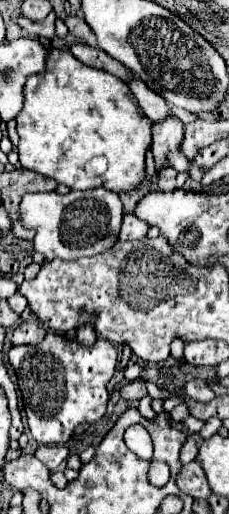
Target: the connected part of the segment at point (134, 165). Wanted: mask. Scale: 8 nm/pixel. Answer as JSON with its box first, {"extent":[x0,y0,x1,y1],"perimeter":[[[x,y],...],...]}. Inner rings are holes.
{"extent":[17,49,153,193],"perimeter":[[[51,49],[47,69],[27,77],[23,97],[23,109],[17,115],[23,167],[79,191],[105,187],[119,193],[141,183],[153,121],[139,113],[129,87],[115,75],[83,65],[71,51]]]}

